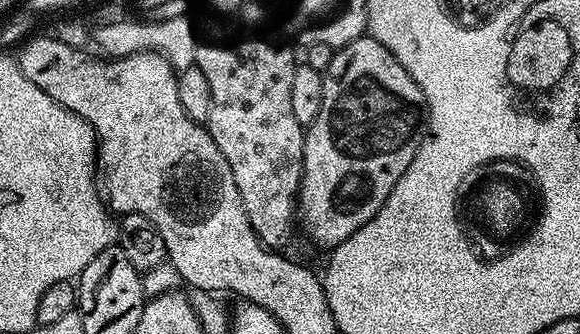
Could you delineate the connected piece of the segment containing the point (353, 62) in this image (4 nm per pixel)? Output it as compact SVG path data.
M368 35L340 46L334 52L331 67L323 76L325 79L323 107L319 107L319 119L315 119L315 123L311 123L305 129L305 174L301 176L301 191L297 194L297 207L300 228L301 225L305 228L306 235L315 244L322 245L325 251L331 251L339 243L343 243L343 239L355 235L355 231L359 231L359 227L367 224L377 214L379 207L383 207L387 195L391 195L391 187L395 187L395 183L399 183L399 179L403 179L403 171L407 171L407 167L411 167L411 163L415 159L415 151L419 151L421 141L425 138L429 104L425 102L425 96L419 83L415 83L415 79L411 79L411 75L407 75L403 63L399 63L399 59L395 59L395 55L391 55L391 51L387 47L383 47L383 43L379 43Z

